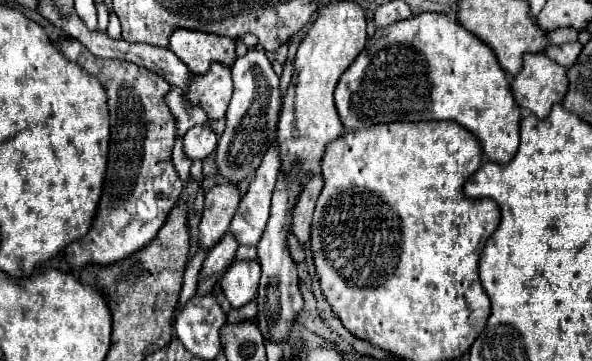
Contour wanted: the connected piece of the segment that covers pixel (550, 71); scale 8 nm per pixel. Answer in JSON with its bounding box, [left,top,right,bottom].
[512,54,568,118]

